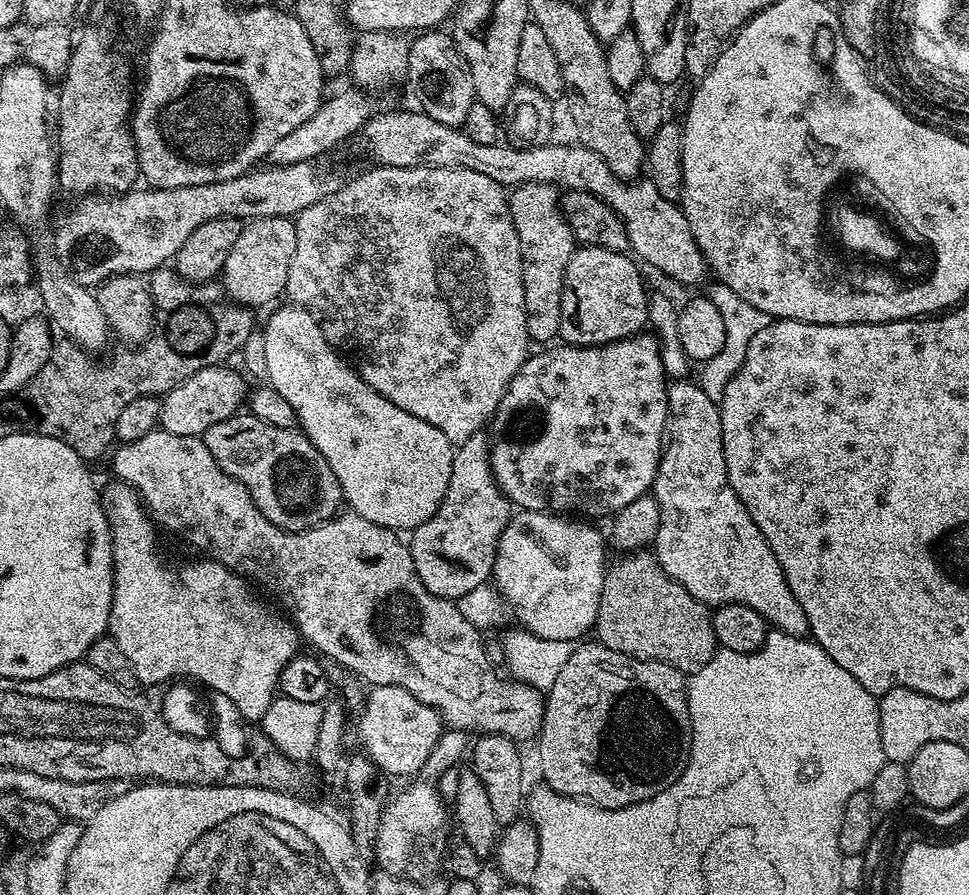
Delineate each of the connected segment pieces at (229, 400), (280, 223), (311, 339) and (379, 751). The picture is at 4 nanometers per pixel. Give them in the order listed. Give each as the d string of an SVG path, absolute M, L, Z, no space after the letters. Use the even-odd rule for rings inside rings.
M215 364L209 368L198 370L190 374L178 386L174 386L169 392L163 393L160 400L159 427L170 434L179 436L203 437L204 431L214 422L222 422L226 418L237 415L241 411L240 403L245 403L250 392L250 384L247 384L234 369L224 364Z
M267 216L245 223L238 234L238 242L226 257L222 273L222 288L229 301L253 310L285 295L290 262L296 252L296 226L287 216Z
M288 302L285 305L285 308L278 309L269 318L268 328L265 327L263 329L266 340L267 365L269 366L266 380L271 388L278 390L278 394L282 394L282 398L286 398L286 402L290 402L292 409L296 412L299 427L314 442L314 446L322 454L322 458L326 458L326 462L330 462L330 470L334 470L334 474L344 491L344 499L347 507L351 511L358 512L362 518L366 518L383 528L393 530L401 530L400 528L411 530L422 522L426 522L436 513L438 506L442 502L442 498L448 492L454 445L446 438L446 434L442 434L442 430L430 426L430 422L422 422L422 418L414 418L414 414L406 414L406 410L394 406L394 402L390 402L385 396L378 394L378 390L374 390L369 386L360 377L359 371L337 349L332 347L327 336L324 335L324 332L320 328L320 321L311 312L301 308L299 304Z
M378 684L371 691L367 693L359 709L360 721L356 724L367 759L388 776L415 777L440 738L441 713L432 705L423 704L421 700L414 698L414 694L410 694L410 690L405 688Z

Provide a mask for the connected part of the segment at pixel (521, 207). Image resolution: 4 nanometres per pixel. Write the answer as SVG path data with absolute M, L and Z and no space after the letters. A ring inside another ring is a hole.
M540 182L517 184L508 196L508 213L512 216L522 254L522 282L529 337L533 341L557 339L562 322L566 266L578 247L577 237L564 215L561 193L555 187Z

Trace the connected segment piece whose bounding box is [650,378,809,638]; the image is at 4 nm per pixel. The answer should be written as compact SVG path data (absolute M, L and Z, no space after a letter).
M688 378L672 380L668 385L668 426L666 429L666 439L664 441L664 450L660 454L660 465L656 471L656 480L650 489L651 495L656 497L660 510L658 534L654 541L655 558L662 566L662 570L666 570L666 574L670 574L670 578L674 578L674 582L678 582L683 588L690 590L690 594L702 601L703 604L709 606L745 604L754 610L758 610L758 614L762 614L762 618L768 621L773 629L785 632L791 636L807 637L809 635L808 619L802 610L802 606L798 606L798 598L794 598L794 590L790 590L790 586L786 582L786 574L782 570L778 558L774 558L774 550L770 550L762 530L758 530L754 518L750 518L750 514L746 510L744 503L738 498L738 494L734 494L734 486L730 486L730 478L726 470L726 454L724 453L724 435L722 434L722 418L720 417L719 403L706 398L706 394L701 390L699 383L692 381L691 384L690 381L691 379Z

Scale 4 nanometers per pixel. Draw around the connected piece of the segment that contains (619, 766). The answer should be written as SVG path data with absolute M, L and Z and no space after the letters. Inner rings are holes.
M581 643L574 648L570 658L566 661L566 666L558 671L557 677L552 680L552 687L547 689L544 702L544 720L540 724L538 737L538 743L540 743L540 772L544 775L543 783L547 787L553 788L558 794L575 796L588 801L589 804L597 804L600 808L625 808L631 804L649 800L651 796L657 796L667 785L673 784L679 778L682 770L686 770L686 762L692 745L692 715L688 705L686 676L685 673L669 664L654 662L653 660L639 660L633 656L618 654L618 650L610 650L605 644L591 643ZM600 771L604 771L608 776L631 776L634 780L592 780L591 772Z

